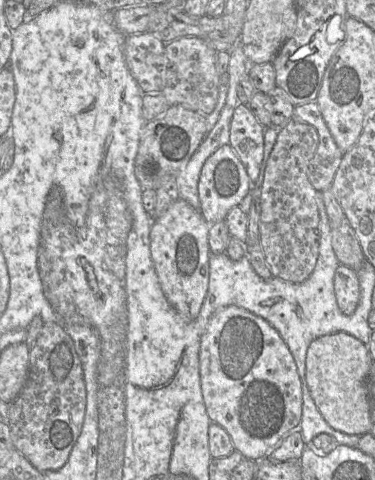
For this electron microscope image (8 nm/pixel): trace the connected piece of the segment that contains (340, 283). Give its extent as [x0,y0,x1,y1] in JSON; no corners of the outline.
[334,264,359,315]

